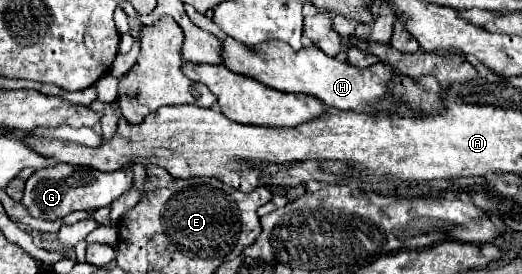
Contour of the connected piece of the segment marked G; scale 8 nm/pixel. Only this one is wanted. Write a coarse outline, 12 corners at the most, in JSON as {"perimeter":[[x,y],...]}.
{"perimeter":[[55,164],[33,172],[21,204],[59,220],[109,206],[129,170]]}

